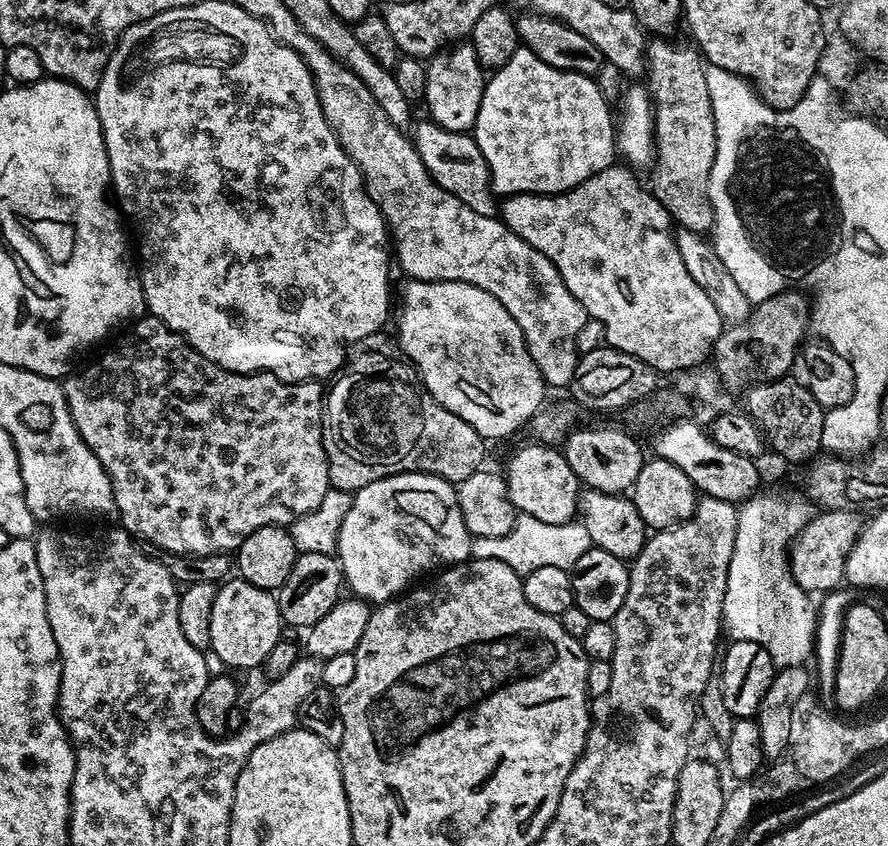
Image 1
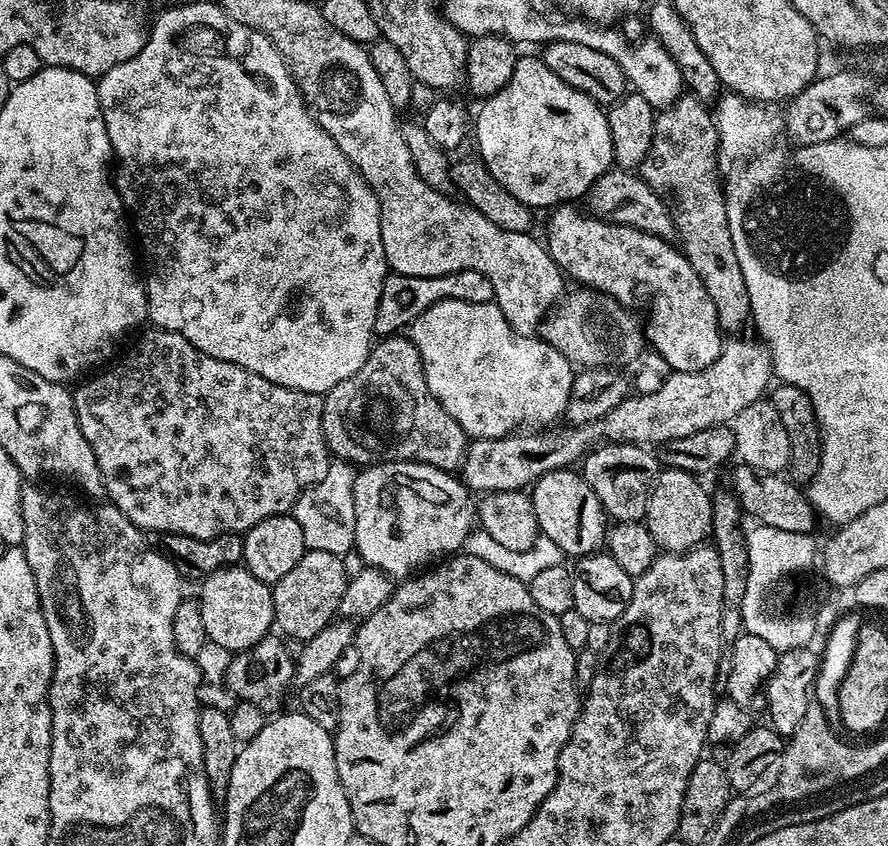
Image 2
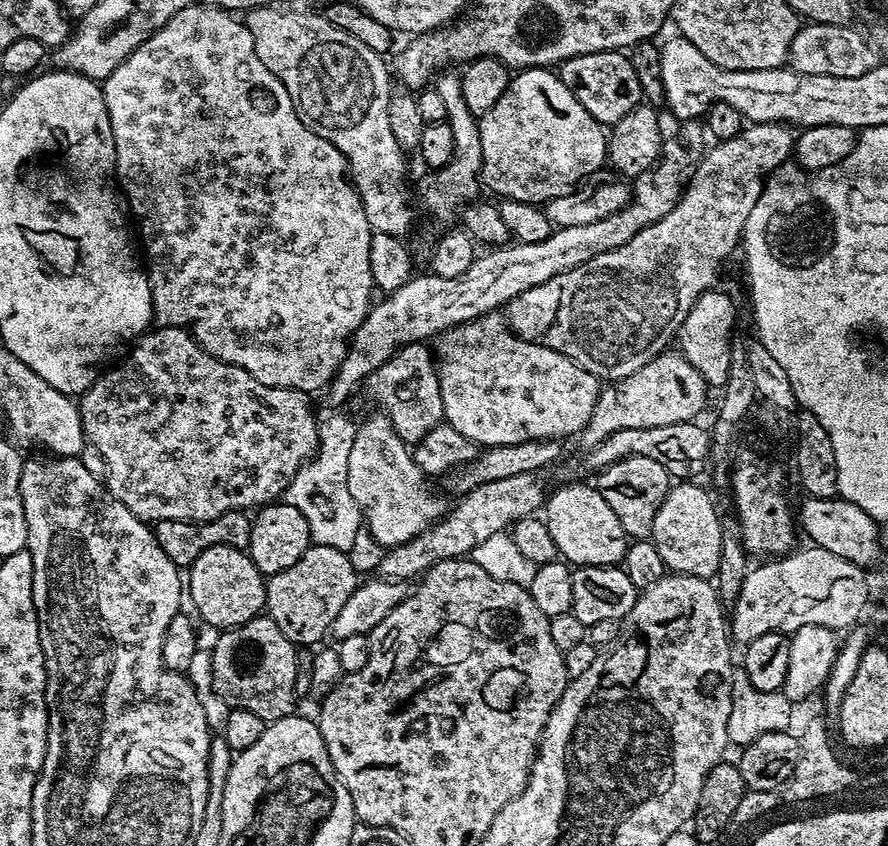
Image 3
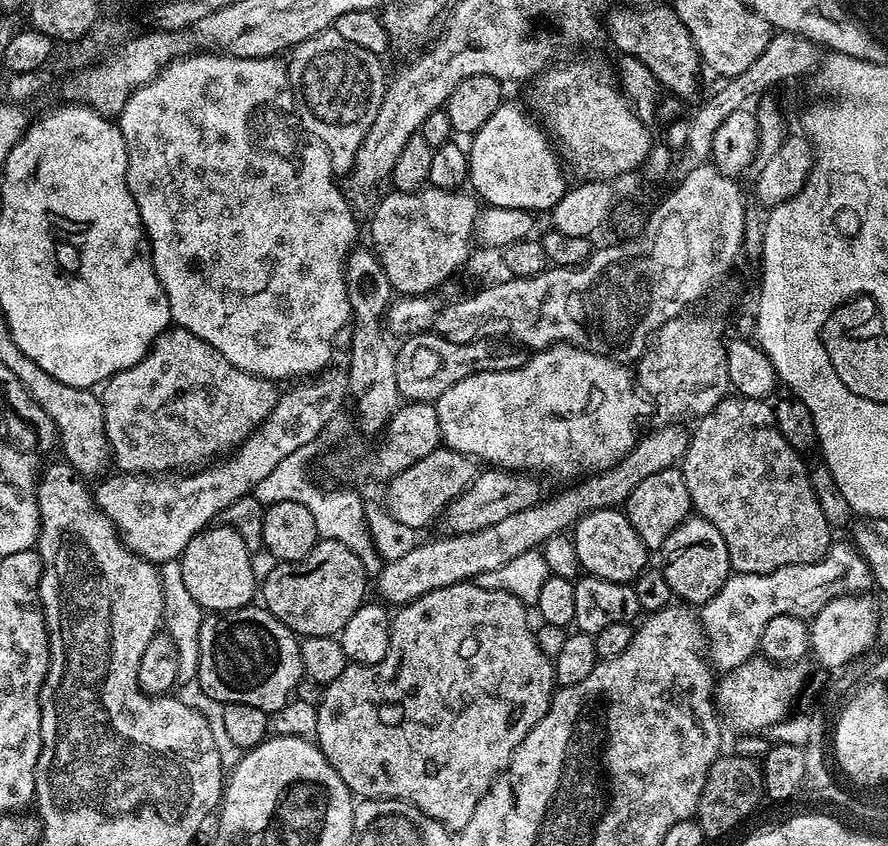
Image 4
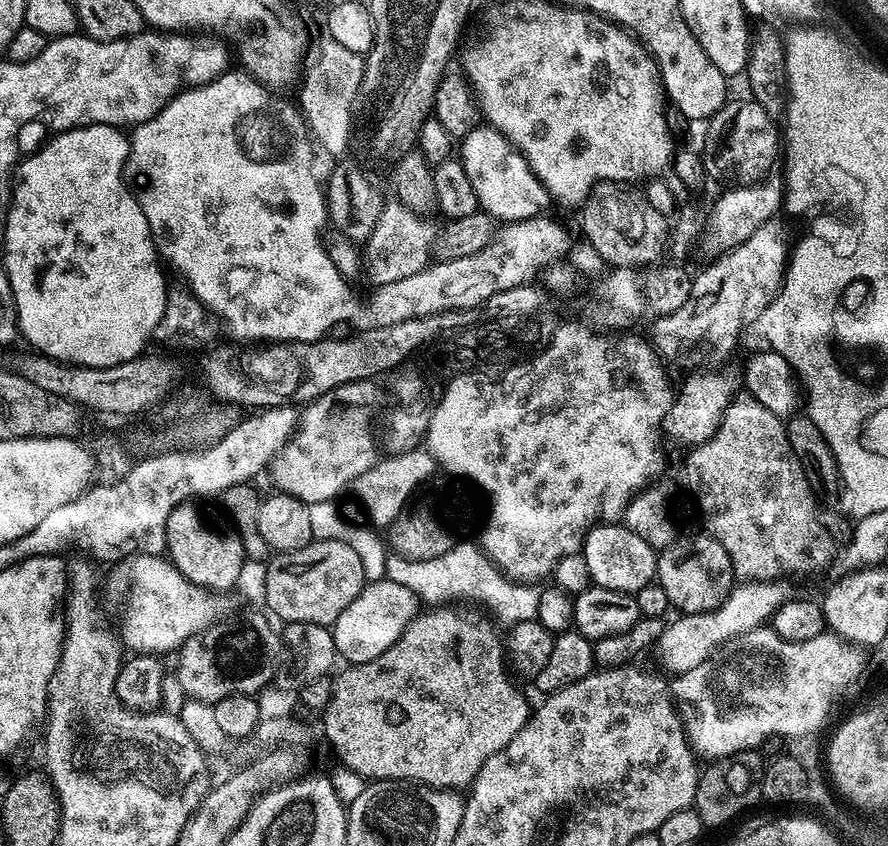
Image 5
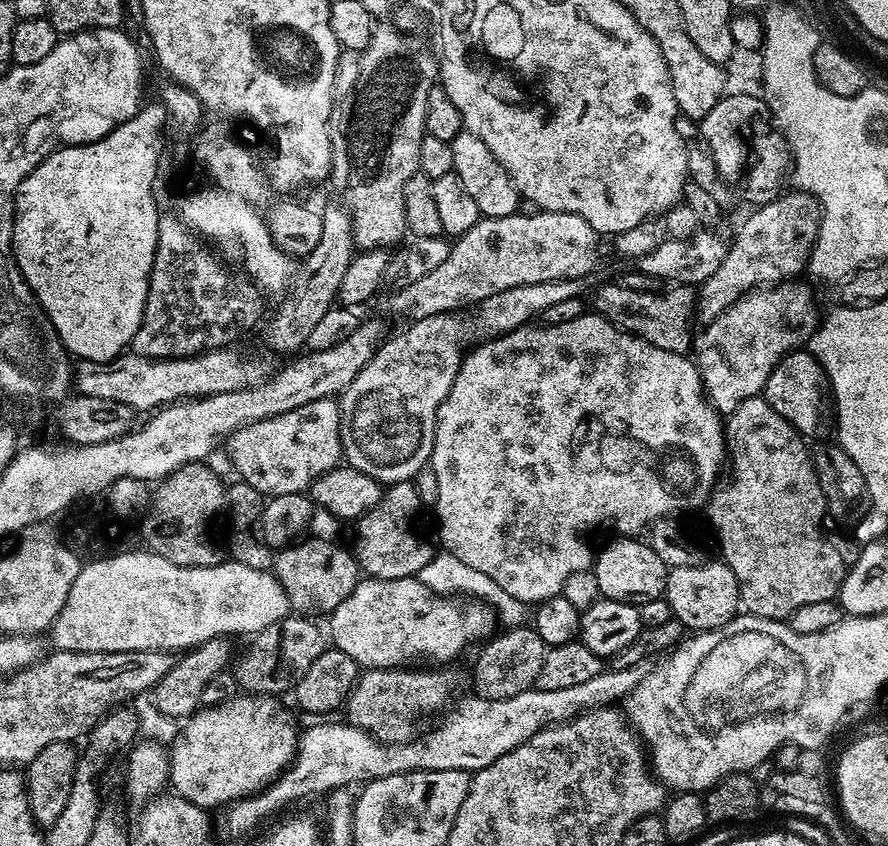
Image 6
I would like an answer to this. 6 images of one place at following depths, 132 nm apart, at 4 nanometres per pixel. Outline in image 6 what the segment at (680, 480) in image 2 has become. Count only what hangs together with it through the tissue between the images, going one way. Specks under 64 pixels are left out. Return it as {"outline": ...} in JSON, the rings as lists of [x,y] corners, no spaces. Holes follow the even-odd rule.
{"outline":[[[705,562],[698,566],[682,566],[669,571],[664,587],[665,600],[670,602],[674,619],[684,624],[693,633],[709,632],[721,628],[736,619],[741,611],[740,587],[734,578],[734,570],[723,562]]]}

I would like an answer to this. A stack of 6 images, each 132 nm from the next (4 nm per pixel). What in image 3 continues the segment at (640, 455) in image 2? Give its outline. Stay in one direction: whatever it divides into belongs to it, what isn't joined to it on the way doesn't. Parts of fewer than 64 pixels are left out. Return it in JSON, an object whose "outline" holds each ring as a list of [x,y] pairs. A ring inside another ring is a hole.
{"outline":[[[635,456],[618,462],[607,472],[599,473],[595,477],[594,484],[600,489],[602,498],[606,498],[610,510],[618,514],[618,522],[622,522],[628,537],[632,540],[647,540],[651,537],[654,514],[658,514],[658,506],[662,506],[670,487],[670,477],[662,462]]]}

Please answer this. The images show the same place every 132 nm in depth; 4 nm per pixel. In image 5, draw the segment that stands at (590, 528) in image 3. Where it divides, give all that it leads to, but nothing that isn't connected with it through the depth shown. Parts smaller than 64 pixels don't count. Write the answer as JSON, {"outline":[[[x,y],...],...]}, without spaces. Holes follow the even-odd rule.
{"outline":[[[597,523],[596,527],[591,528],[587,536],[584,537],[582,554],[586,558],[586,566],[590,566],[592,584],[597,588],[609,588],[610,590],[634,594],[638,590],[642,590],[642,586],[646,586],[656,580],[657,549],[652,548],[646,542],[642,542],[642,538],[638,538],[638,534],[634,534],[631,530],[624,527],[623,523]]]}

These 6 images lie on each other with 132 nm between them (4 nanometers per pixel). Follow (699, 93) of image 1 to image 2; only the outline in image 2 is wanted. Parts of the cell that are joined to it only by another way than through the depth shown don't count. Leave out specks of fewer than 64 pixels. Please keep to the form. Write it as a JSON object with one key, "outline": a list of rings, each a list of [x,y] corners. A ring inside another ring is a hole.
{"outline":[[[682,94],[670,107],[661,109],[657,113],[652,142],[648,154],[638,167],[638,175],[668,208],[674,222],[679,247],[706,287],[711,301],[714,302],[721,331],[726,334],[736,334],[739,333],[736,331],[744,324],[747,325],[751,319],[752,297],[747,293],[746,280],[742,275],[742,268],[738,263],[730,235],[728,206],[718,173],[719,160],[719,128],[716,127],[711,109],[696,96]]]}

